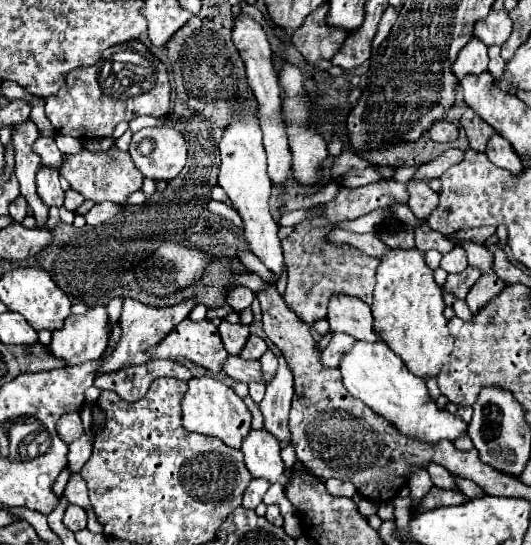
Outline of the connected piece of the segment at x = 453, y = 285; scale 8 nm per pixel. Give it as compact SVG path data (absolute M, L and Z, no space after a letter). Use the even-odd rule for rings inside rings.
M466 267L466 271L462 271L462 273L448 275L448 279L444 283L444 291L448 291L450 295L454 295L458 299L466 299L466 293L474 285L474 281L478 281L478 277L480 277L478 269Z

